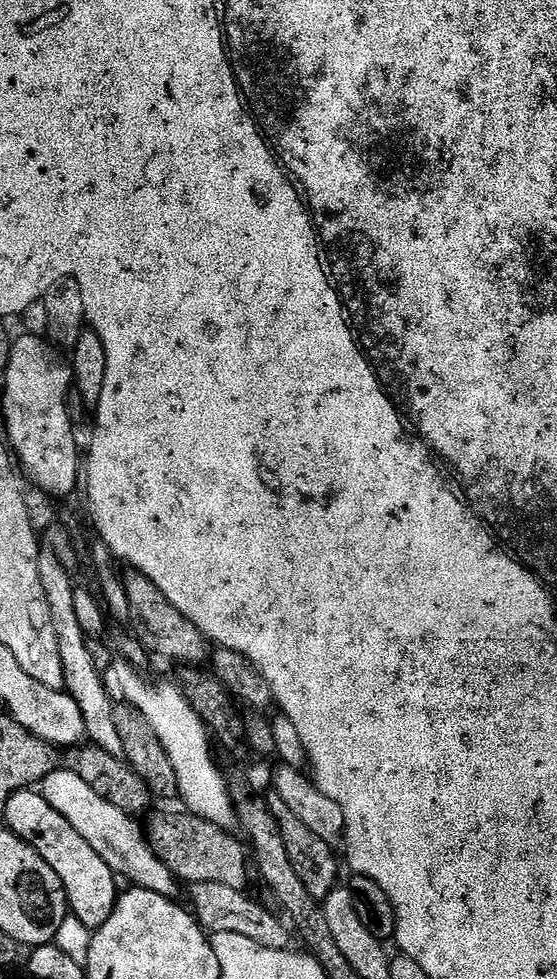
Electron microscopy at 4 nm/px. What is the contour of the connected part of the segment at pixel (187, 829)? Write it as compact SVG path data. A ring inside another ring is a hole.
M187 810L164 812L156 816L146 828L149 847L161 862L172 871L177 881L191 886L198 882L218 882L218 886L247 889L250 856L245 845L235 840L229 831L219 828L201 816L193 816ZM245 852L245 853L244 853Z

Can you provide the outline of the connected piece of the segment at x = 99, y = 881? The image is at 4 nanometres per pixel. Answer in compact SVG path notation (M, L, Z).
M39 791L14 793L8 799L2 816L8 819L7 831L25 840L50 866L50 870L58 874L68 899L69 913L76 916L82 926L93 930L100 928L102 922L110 918L116 905L118 877L110 870L110 866L106 866L106 862L102 862L98 850L94 850L94 846L90 846L90 842L86 842L86 838L82 838L82 834L78 834L78 830L74 830L70 822L66 822L66 818L62 818L62 814L58 814L58 810L54 810L54 806L50 806L50 802L46 802Z

